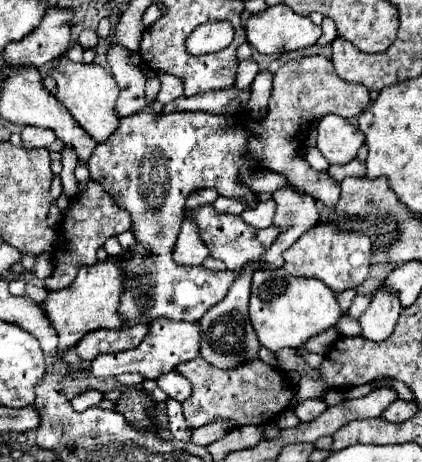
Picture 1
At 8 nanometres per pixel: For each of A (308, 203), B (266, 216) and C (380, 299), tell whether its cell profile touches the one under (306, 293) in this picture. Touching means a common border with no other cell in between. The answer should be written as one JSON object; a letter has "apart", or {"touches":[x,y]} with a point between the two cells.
{"A":{"touches":[271,268]},"B":"apart","C":"apart"}

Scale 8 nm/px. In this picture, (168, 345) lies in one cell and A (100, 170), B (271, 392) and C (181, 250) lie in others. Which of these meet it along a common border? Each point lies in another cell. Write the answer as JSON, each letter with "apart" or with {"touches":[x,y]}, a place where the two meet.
{"A":{"touches":[174,319]},"B":{"touches":[185,361]},"C":"apart"}

